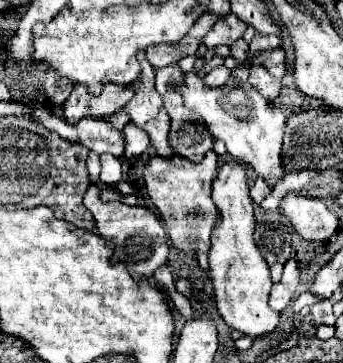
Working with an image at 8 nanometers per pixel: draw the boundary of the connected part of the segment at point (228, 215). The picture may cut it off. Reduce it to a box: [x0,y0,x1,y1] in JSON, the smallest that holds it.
[209,164,279,336]

